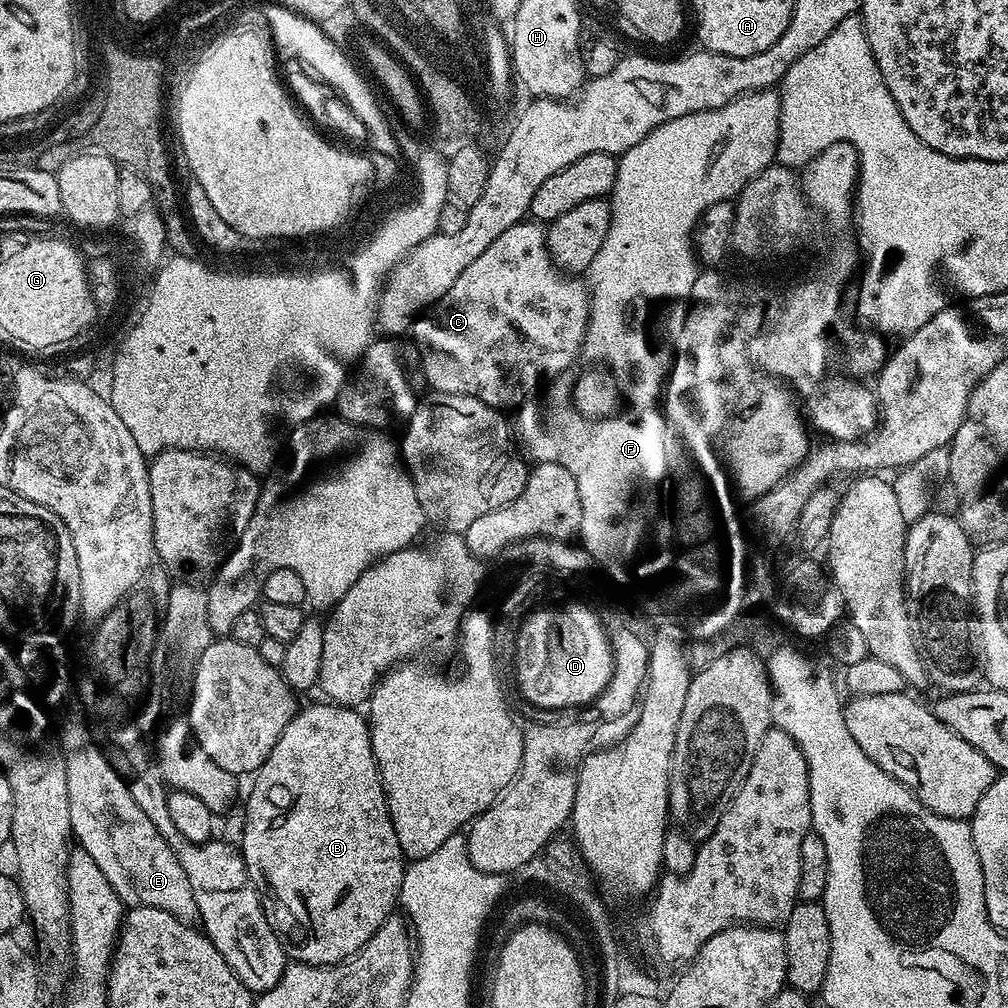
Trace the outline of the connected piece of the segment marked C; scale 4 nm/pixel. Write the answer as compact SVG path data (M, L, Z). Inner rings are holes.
M521 222L510 226L510 230L506 230L506 234L501 234L498 238L494 238L494 242L490 242L490 246L486 246L486 250L482 250L482 254L478 254L478 258L474 258L474 262L470 262L470 266L466 266L466 270L462 270L462 275L454 281L454 286L450 286L450 290L446 290L446 294L442 294L440 301L437 304L433 304L427 312L413 320L410 336L416 339L414 348L418 353L418 368L422 373L423 379L424 376L428 379L429 389L432 392L462 394L470 398L478 398L482 403L489 404L490 407L497 410L505 410L504 408L512 407L512 409L515 409L529 399L537 391L536 384L541 383L540 385L543 385L553 378L560 378L565 375L564 371L575 362L576 356L578 360L578 357L581 355L587 325L587 283L575 275L563 272L552 261L548 253L548 237L545 229L539 223Z

